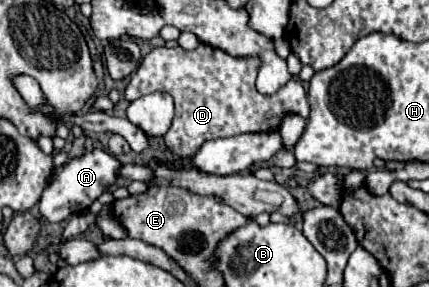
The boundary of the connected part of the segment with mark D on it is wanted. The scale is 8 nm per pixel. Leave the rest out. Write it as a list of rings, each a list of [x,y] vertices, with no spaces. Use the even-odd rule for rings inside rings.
[[[201,43],[197,49],[193,51],[185,51],[181,47],[155,47],[151,53],[147,53],[147,57],[141,61],[139,69],[135,75],[131,75],[127,89],[125,89],[125,97],[127,101],[139,99],[147,93],[153,91],[165,91],[175,99],[175,117],[173,117],[173,125],[165,135],[165,143],[167,147],[179,155],[179,157],[193,157],[201,145],[209,139],[219,139],[219,137],[233,137],[239,133],[263,133],[263,131],[275,131],[279,129],[283,117],[287,113],[297,113],[301,117],[309,117],[309,101],[307,101],[307,93],[301,85],[299,79],[291,79],[285,87],[281,87],[275,95],[261,95],[255,89],[255,77],[259,71],[259,59],[257,57],[231,57],[225,55],[225,51],[209,47],[205,43]]]

